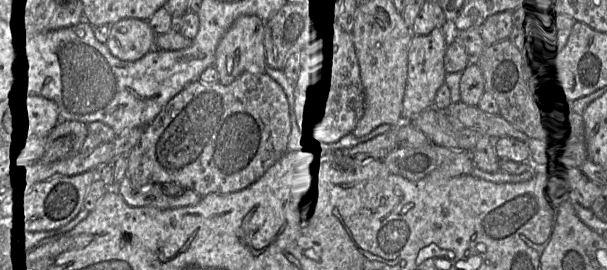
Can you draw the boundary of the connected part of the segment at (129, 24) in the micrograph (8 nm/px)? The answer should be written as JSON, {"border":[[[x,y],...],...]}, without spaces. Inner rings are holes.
{"border":[[[126,18],[113,24],[106,44],[115,57],[136,61],[156,48],[156,37],[148,20]]]}

